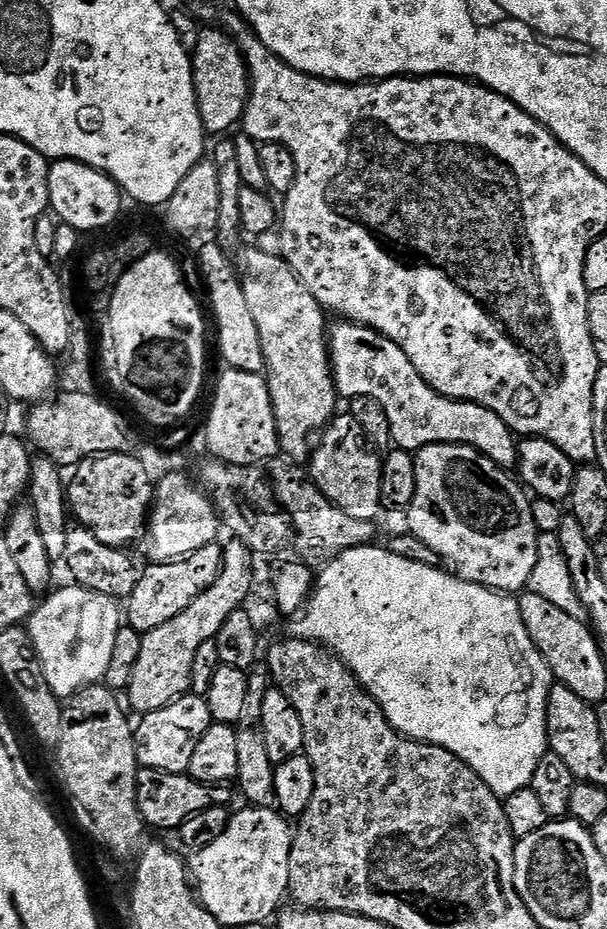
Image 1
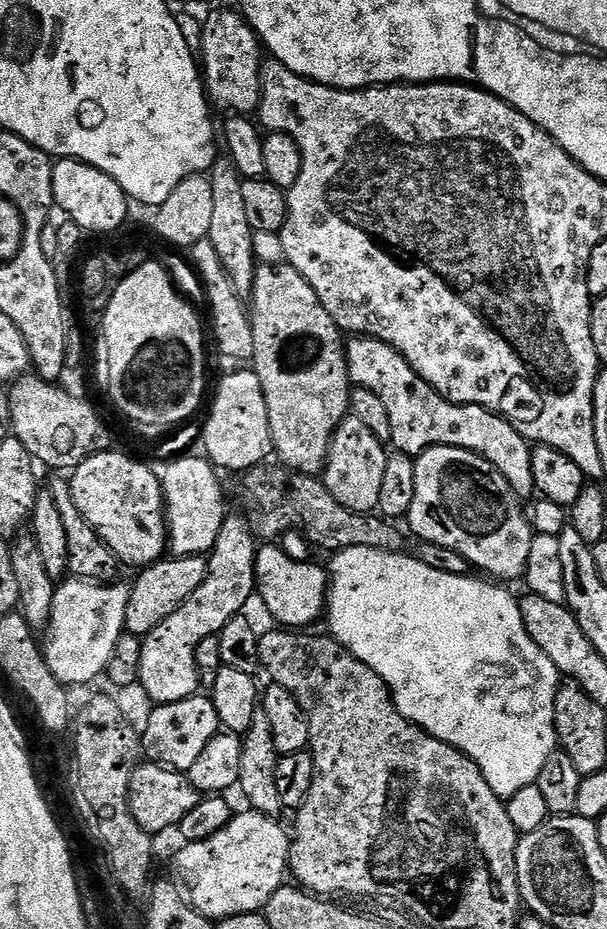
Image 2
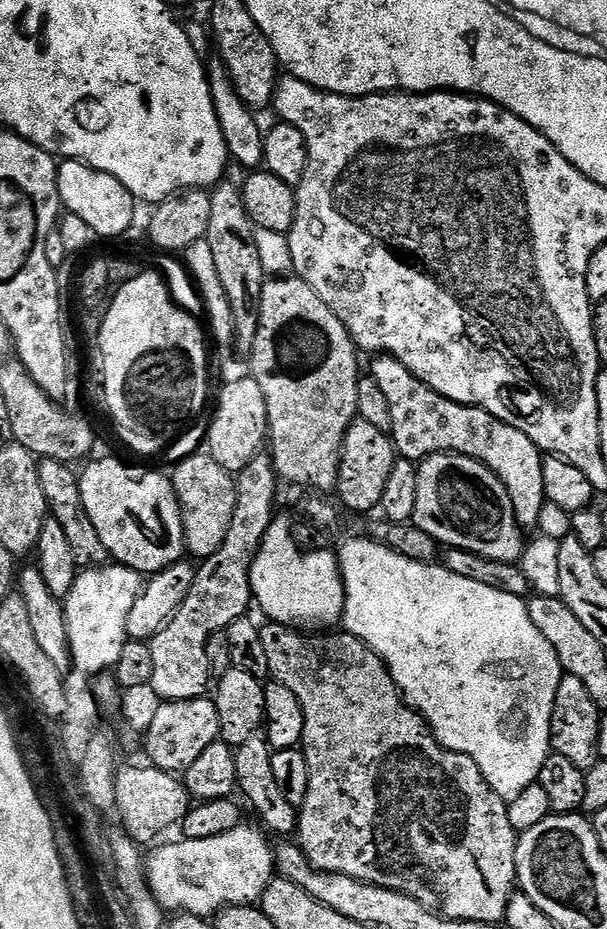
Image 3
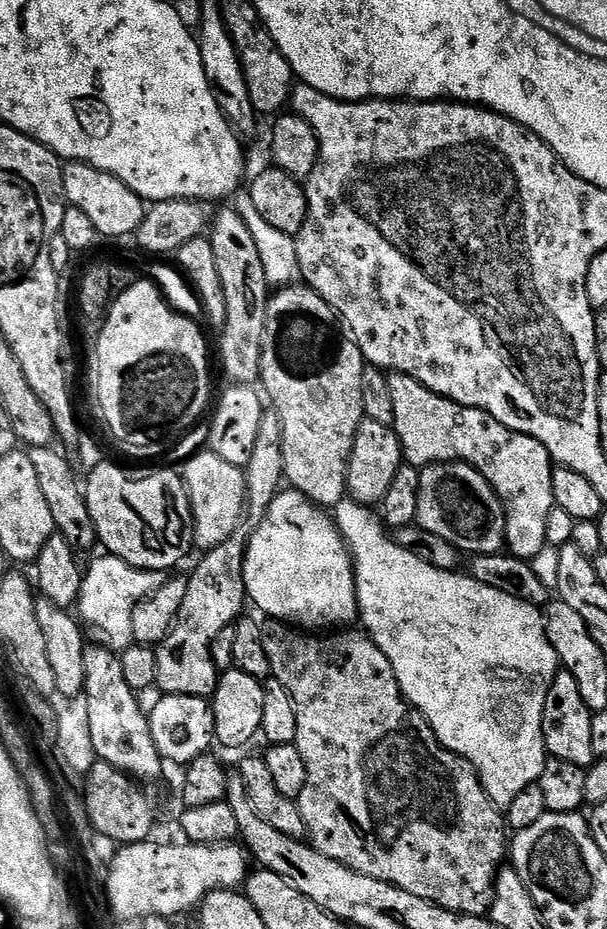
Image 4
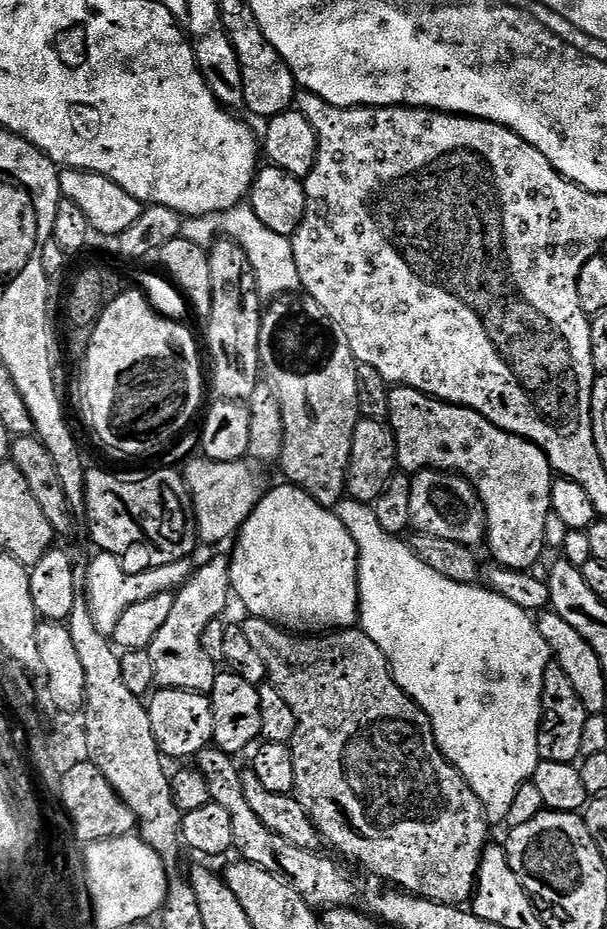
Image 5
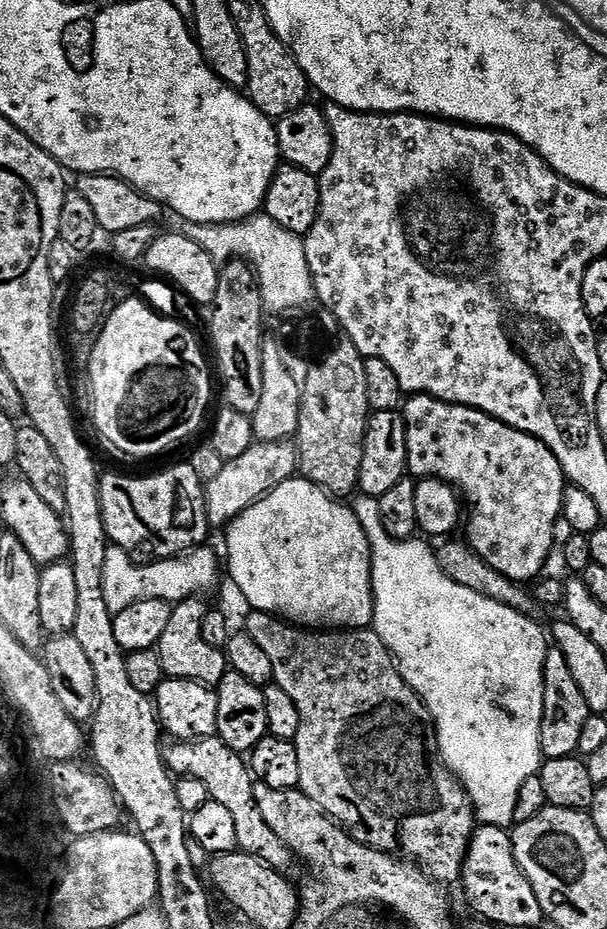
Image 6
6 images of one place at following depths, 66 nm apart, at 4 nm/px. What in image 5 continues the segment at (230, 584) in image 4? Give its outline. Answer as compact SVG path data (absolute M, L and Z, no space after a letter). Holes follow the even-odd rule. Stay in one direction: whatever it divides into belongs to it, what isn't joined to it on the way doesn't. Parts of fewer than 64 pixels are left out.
M212 560L195 571L192 579L175 595L174 610L166 620L166 626L158 632L146 651L154 662L156 684L160 688L181 688L187 692L211 693L218 675L217 661L206 652L204 635L212 620L219 620L228 608L228 595L234 592L230 564L224 560Z

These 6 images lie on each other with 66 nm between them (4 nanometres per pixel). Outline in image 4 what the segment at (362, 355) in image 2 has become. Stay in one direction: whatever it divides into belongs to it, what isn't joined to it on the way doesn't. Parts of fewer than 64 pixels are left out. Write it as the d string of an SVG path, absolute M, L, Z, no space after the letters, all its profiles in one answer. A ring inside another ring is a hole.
M404 372L391 373L387 379L394 404L392 427L400 440L403 463L423 470L430 464L459 462L478 470L504 503L507 551L519 560L531 562L549 543L548 519L556 503L552 485L554 461L546 446L502 426L481 408L467 408L434 394Z

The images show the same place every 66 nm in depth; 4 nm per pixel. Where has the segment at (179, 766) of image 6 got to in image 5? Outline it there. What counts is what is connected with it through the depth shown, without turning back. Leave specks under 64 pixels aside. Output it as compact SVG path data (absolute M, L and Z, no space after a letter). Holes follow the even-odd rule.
M217 748L204 749L197 757L199 771L208 776L212 784L213 801L231 811L234 818L235 838L239 846L241 857L248 863L262 866L275 876L281 876L283 880L300 891L300 897L313 909L323 910L334 908L352 908L360 900L364 892L364 884L355 880L342 865L328 856L319 856L312 848L303 848L294 842L290 842L282 835L269 830L264 821L258 818L252 808L251 801L244 796L244 788L240 778L240 772L229 753Z

